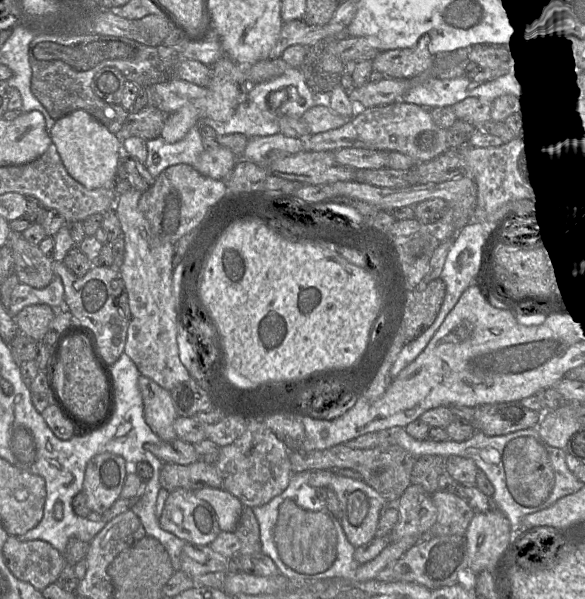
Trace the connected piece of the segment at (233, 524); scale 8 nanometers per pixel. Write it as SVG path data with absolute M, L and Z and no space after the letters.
M201 488L194 493L212 506L221 531L235 531L245 508L237 497L223 488Z

